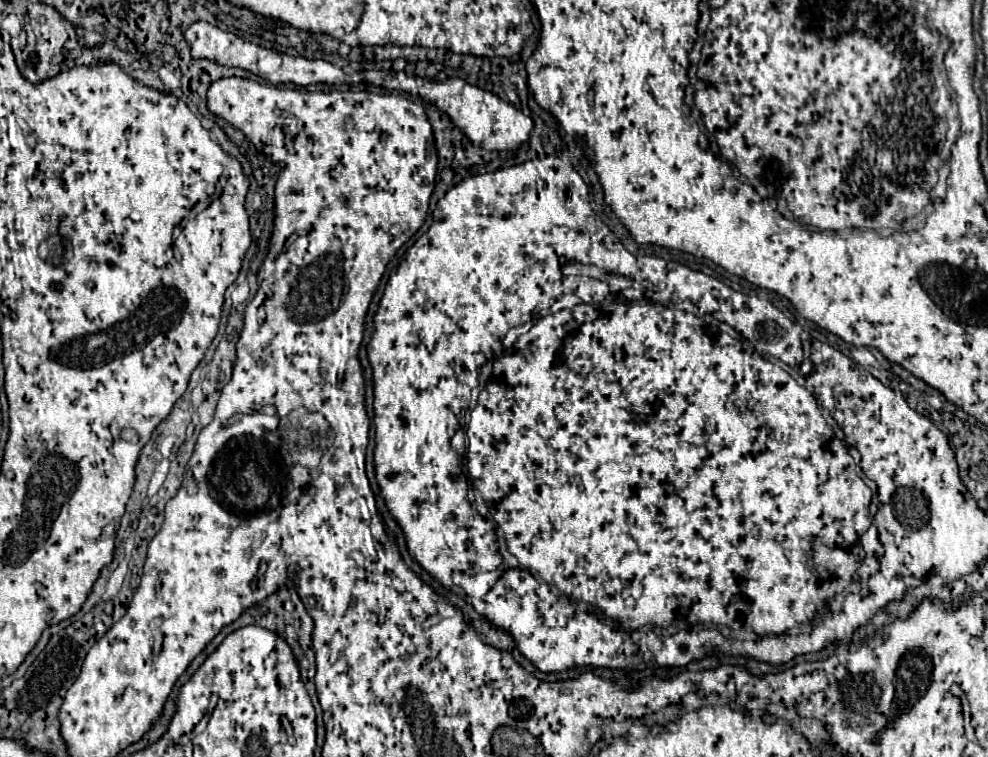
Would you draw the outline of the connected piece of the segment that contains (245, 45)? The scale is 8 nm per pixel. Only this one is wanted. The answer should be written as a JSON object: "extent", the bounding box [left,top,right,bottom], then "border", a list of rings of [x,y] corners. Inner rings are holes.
{"extent":[184,21,258,73],"border":[[[196,21],[184,31],[184,39],[190,45],[194,59],[210,59],[218,65],[240,67],[254,73],[254,57],[258,57],[258,45],[242,41],[240,37],[226,33],[206,21]]]}

